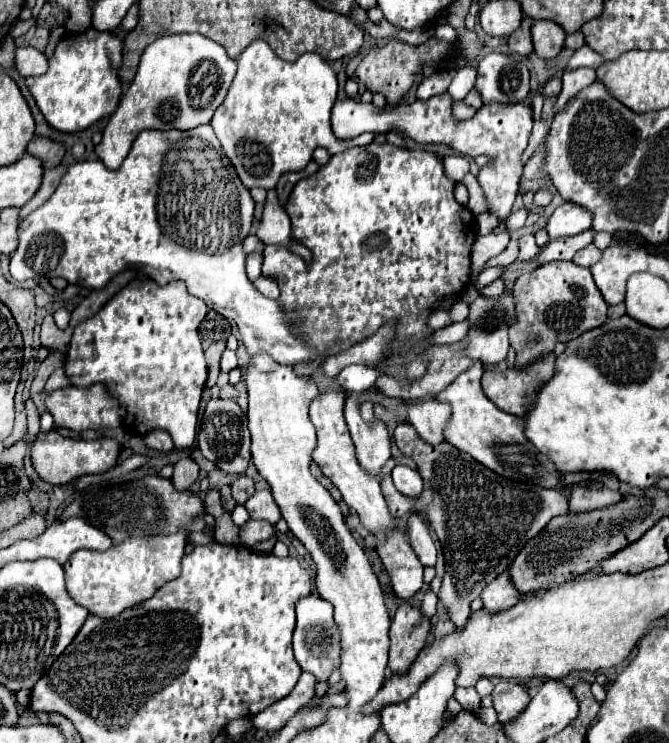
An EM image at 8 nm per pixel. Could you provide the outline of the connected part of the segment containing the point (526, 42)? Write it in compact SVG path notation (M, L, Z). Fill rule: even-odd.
M524 17L522 19L522 25L510 35L510 41L508 41L508 47L512 53L516 55L522 55L522 57L528 57L532 53L532 37L530 37L530 27L532 27L532 19L530 17Z

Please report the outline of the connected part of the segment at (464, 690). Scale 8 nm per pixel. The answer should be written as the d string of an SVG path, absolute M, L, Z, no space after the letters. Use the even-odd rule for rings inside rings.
M456 687L454 697L456 697L456 701L458 701L464 709L474 711L474 713L480 711L480 695L476 693L474 687Z

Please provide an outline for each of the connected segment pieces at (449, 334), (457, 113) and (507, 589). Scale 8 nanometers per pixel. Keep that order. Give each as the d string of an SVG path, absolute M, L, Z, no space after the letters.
M462 321L462 323L452 323L450 327L438 329L438 331L433 333L432 337L430 337L430 344L444 345L458 343L458 341L462 341L462 339L468 335L470 325L472 325L470 321Z
M456 101L456 103L454 103L454 117L456 117L458 121L464 121L464 119L472 117L474 113L476 113L476 109L474 109L474 107L468 107L466 103L462 103L462 101Z
M508 571L500 573L492 583L488 583L482 591L482 601L484 601L484 609L494 613L494 611L504 611L512 605L516 605L520 601L520 593L516 591L516 587L512 587L510 575Z

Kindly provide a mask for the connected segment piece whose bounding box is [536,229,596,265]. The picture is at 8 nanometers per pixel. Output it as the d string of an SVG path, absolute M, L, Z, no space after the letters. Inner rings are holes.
M588 229L588 231L578 233L574 237L562 237L562 239L550 241L546 247L542 247L542 251L538 253L536 261L538 261L538 265L550 263L550 261L572 261L572 257L576 255L576 251L580 251L586 245L592 243L594 235L596 233L592 229Z

